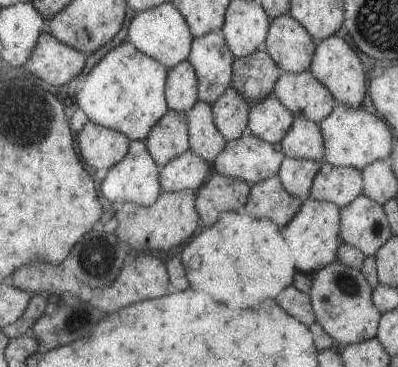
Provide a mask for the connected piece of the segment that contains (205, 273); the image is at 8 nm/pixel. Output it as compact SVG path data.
M243 211L218 213L213 226L203 228L185 244L180 261L193 290L207 292L231 310L255 310L261 300L275 298L279 290L292 286L296 273L295 256L283 240L281 229L269 219L254 219Z

